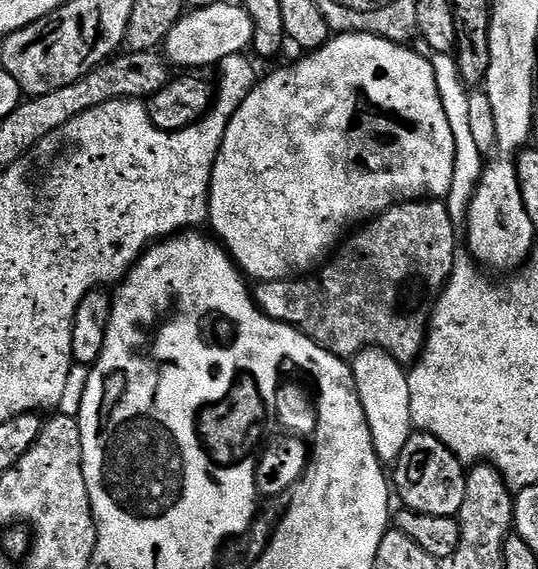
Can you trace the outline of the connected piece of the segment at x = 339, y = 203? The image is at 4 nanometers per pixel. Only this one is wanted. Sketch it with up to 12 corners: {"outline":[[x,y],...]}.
{"outline":[[371,32],[264,77],[208,223],[246,277],[312,273],[445,198],[435,67]]}

